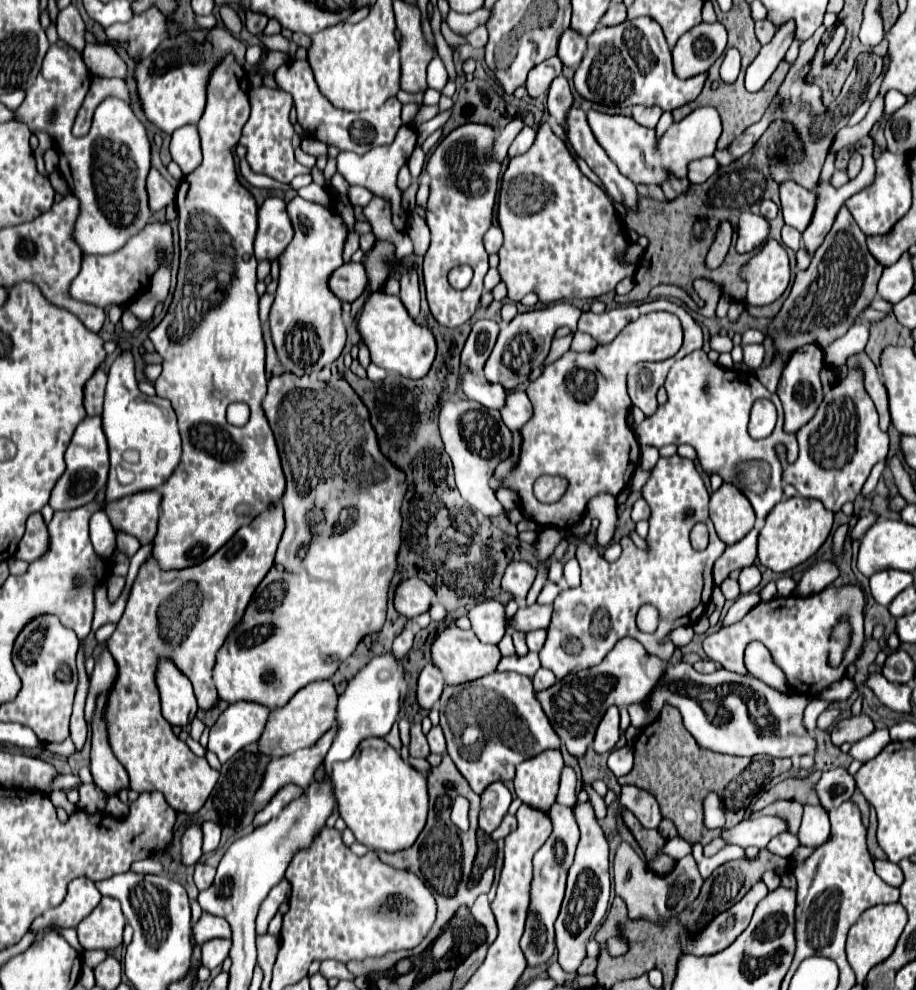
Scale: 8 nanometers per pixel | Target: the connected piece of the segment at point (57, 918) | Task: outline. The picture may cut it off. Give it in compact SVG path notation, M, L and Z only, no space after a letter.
M76 878L68 884L68 894L64 902L56 908L50 908L42 916L38 916L30 930L38 932L48 926L62 926L62 928L76 928L82 918L86 918L100 902L102 894L96 890L94 882L88 878Z

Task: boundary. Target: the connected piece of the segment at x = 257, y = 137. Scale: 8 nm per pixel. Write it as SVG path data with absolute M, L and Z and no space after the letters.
M258 86L250 90L250 104L252 104L252 114L248 122L244 124L242 138L240 138L240 144L248 148L246 160L250 168L254 172L276 178L282 184L288 184L298 174L310 174L310 168L302 166L294 158L294 148L292 148L294 130L288 120L290 110L292 110L292 96L284 90L272 90L268 86Z

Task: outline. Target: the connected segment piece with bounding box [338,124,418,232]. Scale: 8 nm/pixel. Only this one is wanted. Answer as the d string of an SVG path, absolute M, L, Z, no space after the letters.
M404 124L394 142L388 144L388 146L374 146L372 150L368 150L366 154L352 154L352 152L340 152L338 154L338 172L350 182L350 184L358 184L358 186L366 186L370 192L374 192L374 196L384 196L392 202L392 214L394 214L394 226L396 230L404 230L406 228L406 220L408 220L408 212L400 206L400 196L402 192L398 190L396 186L396 176L398 176L398 170L408 162L414 146L416 146L416 130L408 124Z

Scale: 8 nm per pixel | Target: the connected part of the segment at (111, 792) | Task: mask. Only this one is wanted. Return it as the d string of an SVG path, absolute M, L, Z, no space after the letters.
M100 694L96 702L96 716L92 722L92 752L90 752L90 772L94 776L96 786L100 786L108 796L118 796L120 790L128 788L128 774L116 756L110 750L106 738L106 724L104 724L104 706L108 694Z

